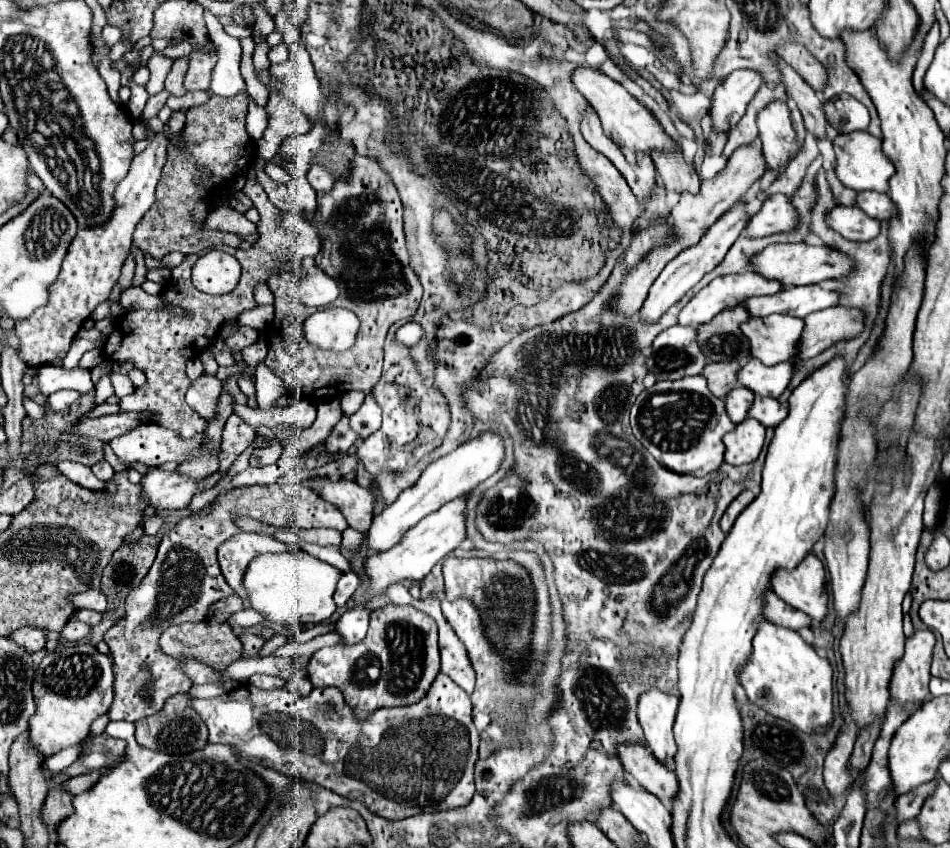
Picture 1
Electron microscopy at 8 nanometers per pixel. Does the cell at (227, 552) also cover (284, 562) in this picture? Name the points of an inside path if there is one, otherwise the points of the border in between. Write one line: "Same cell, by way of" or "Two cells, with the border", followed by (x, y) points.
Two cells, with the border (244, 602), (247, 600), (247, 594), (242, 580), (249, 563), (256, 556), (265, 553), (298, 552), (298, 550)

